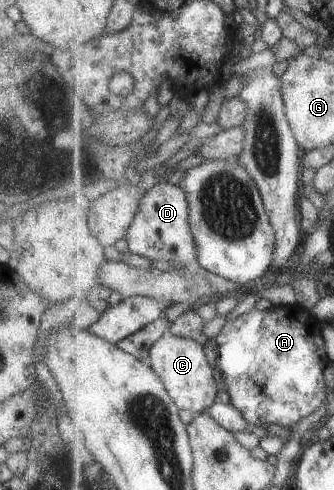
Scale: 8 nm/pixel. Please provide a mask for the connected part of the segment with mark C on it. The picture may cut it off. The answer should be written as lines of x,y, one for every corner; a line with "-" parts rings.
166,334
152,346
148,361
155,368
156,374
162,377
170,396
182,410
189,410
195,416
216,403
219,384
216,384
214,368
208,362
204,345
196,340

